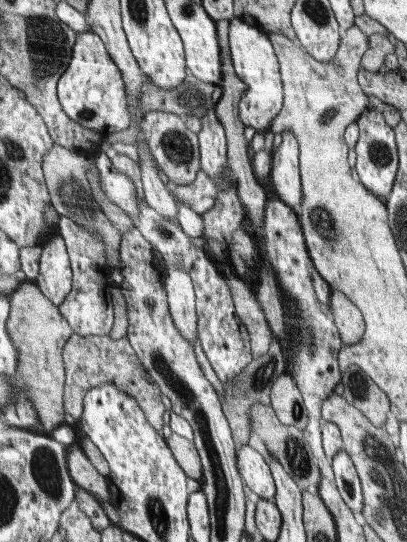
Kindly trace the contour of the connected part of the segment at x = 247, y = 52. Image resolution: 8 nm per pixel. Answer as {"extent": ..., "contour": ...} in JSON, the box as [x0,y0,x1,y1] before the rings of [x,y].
{"extent":[228,17,285,134],"contour":[[[234,17],[229,20],[228,30],[234,72],[246,86],[239,104],[240,118],[245,126],[252,126],[256,132],[265,134],[283,108],[285,100],[279,57],[268,34],[251,23]]]}

